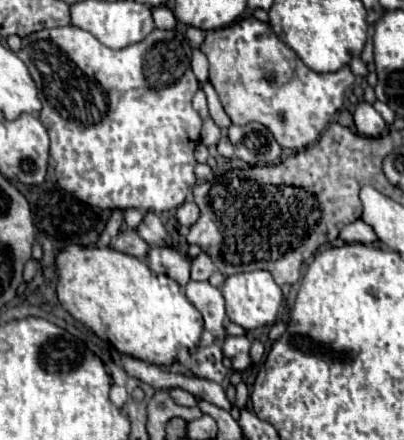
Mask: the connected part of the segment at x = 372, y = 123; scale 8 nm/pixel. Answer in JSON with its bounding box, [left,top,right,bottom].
[353,101,385,137]

